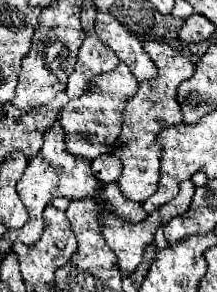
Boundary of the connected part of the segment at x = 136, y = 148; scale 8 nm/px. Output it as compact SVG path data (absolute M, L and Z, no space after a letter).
M141 42L141 44L145 48L145 52L151 54L159 74L147 82L141 82L137 94L131 98L131 102L127 102L127 110L123 110L121 134L119 134L117 144L111 150L115 156L119 156L119 160L123 164L123 174L117 182L123 190L123 194L137 202L145 202L157 190L161 148L157 146L155 138L157 138L159 130L183 122L175 94L177 94L177 86L183 80L191 78L191 74L195 70L195 64L191 62L191 58L197 58L197 56L189 56L191 52L179 52L163 42Z

